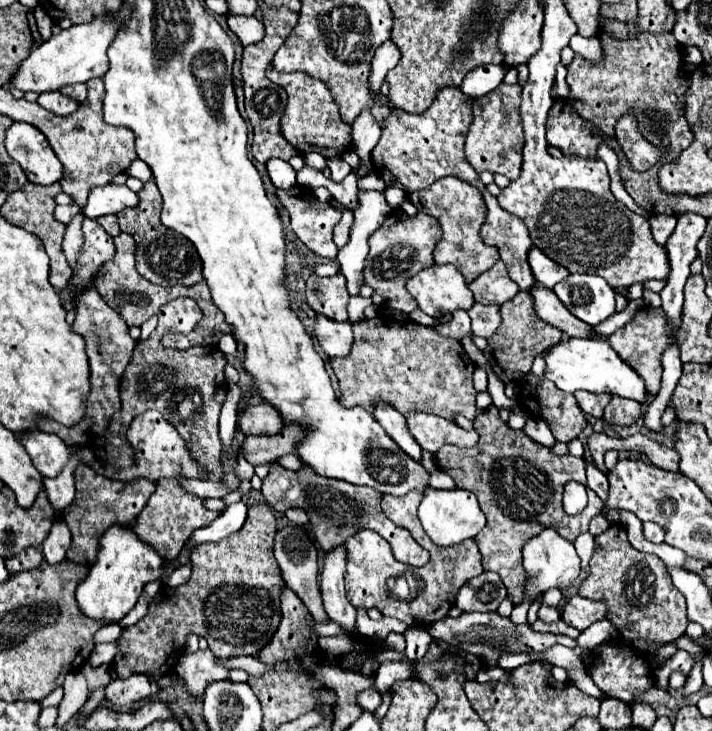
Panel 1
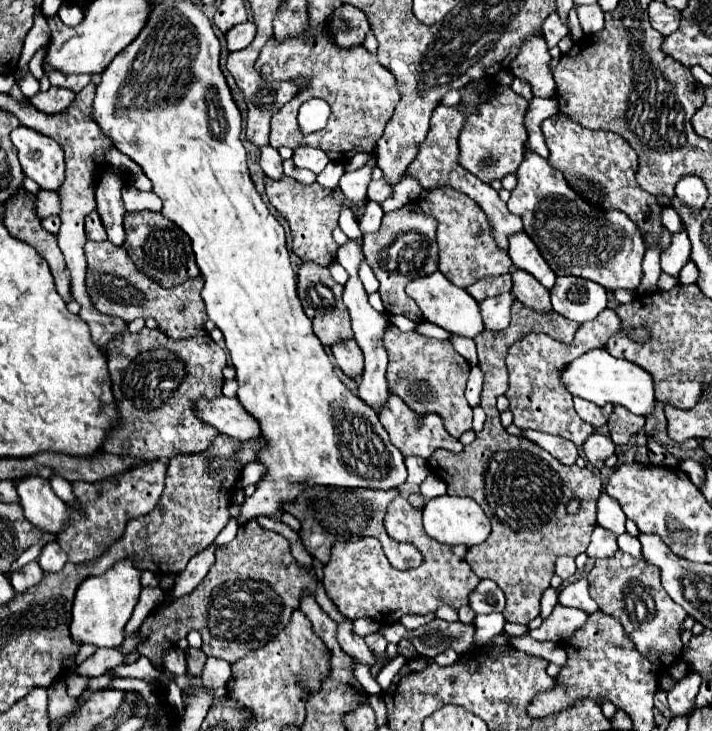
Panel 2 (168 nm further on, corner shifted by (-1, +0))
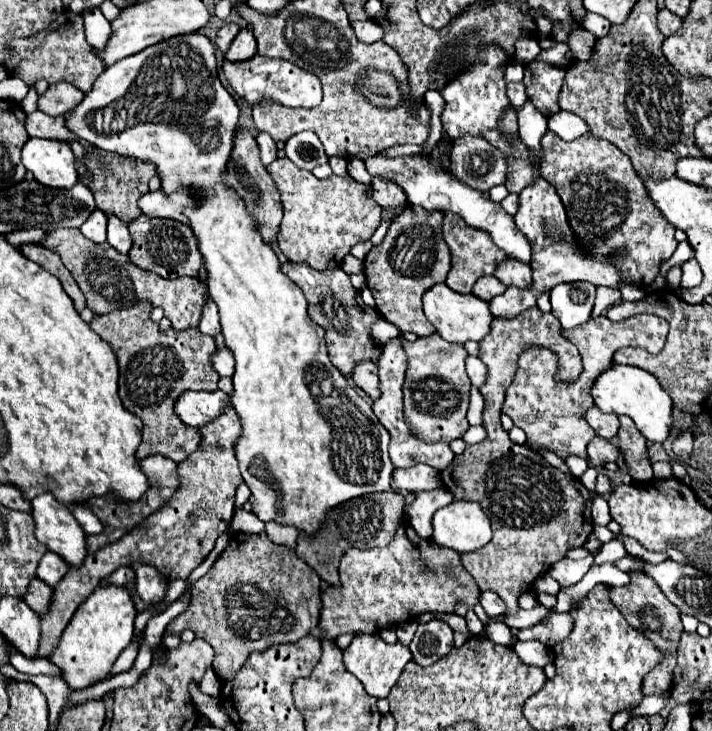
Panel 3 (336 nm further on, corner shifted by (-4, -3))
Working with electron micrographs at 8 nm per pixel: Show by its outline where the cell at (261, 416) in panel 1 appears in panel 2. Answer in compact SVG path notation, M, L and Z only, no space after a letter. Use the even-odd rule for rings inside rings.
M220 396L216 400L198 400L194 408L206 424L234 440L244 442L260 436L260 422L242 408L238 398Z

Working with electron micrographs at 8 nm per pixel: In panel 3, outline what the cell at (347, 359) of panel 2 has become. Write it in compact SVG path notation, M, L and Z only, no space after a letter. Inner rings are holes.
M363 361L359 367L353 371L353 381L357 387L361 387L373 401L381 397L379 389L379 375L377 375L377 365L373 361Z

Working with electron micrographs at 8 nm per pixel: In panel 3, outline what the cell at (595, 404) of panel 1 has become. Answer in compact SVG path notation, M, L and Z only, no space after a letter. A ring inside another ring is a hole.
M595 405L587 411L587 423L603 439L613 439L617 435L617 431L619 431L619 419L617 419L617 415L607 415L607 413L599 411Z

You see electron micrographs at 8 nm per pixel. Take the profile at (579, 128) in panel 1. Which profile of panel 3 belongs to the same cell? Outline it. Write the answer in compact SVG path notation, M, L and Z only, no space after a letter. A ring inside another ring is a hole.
M547 131L541 139L539 173L549 181L561 197L571 231L581 249L597 261L617 257L615 267L625 283L649 287L665 263L677 249L675 227L655 211L651 199L643 191L643 181L635 173L631 159L613 143L593 135L583 135L571 143Z

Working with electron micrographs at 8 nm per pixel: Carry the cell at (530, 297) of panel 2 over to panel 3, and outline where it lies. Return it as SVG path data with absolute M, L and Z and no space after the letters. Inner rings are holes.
M507 257L503 263L499 263L493 275L507 287L529 287L531 283L531 267L515 257Z

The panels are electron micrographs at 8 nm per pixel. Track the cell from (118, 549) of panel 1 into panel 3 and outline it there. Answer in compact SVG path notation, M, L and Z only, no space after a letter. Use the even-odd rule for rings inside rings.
M97 587L83 605L75 611L69 625L65 627L57 647L47 657L57 669L61 679L69 689L85 689L93 683L105 681L111 675L111 667L115 665L121 651L129 645L133 637L133 621L137 617L135 604L125 587Z

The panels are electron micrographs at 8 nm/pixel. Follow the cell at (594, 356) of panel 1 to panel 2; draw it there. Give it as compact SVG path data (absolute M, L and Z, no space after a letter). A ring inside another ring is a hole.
M594 348L588 350L586 354L578 356L576 360L568 362L560 370L560 380L566 386L566 390L574 396L580 396L584 400L590 400L598 406L604 406L606 402L610 404L622 404L630 412L638 416L648 416L654 410L654 386L652 386L652 376L638 368L636 364L614 358L606 348Z

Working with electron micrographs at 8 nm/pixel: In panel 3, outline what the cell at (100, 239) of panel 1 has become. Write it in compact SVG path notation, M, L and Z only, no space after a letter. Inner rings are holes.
M95 209L89 215L89 219L81 225L81 233L87 239L95 241L95 243L103 243L105 241L105 231L107 231L107 215L103 211L99 211L99 209Z

